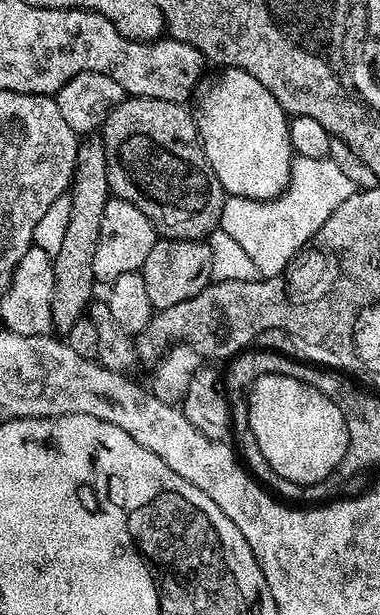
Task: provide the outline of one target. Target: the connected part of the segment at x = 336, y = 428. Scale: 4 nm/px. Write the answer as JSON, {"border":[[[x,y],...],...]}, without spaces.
{"border":[[[265,375],[248,388],[250,404],[244,419],[250,424],[260,453],[286,481],[301,487],[323,483],[348,453],[348,425],[344,413],[324,393],[296,375]]]}

